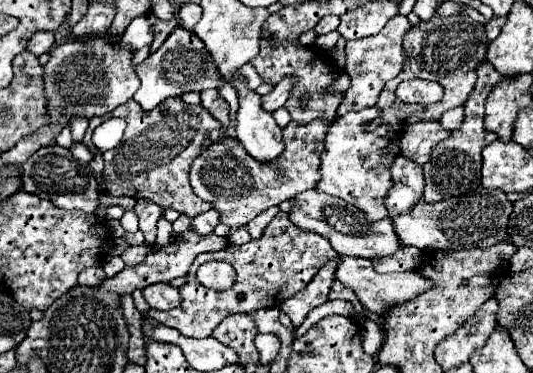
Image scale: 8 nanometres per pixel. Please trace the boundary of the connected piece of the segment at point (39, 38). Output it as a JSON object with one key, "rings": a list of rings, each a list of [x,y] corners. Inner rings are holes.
{"rings":[[[35,31],[35,35],[31,37],[31,43],[29,43],[29,51],[33,53],[33,55],[41,55],[41,53],[47,53],[49,49],[51,49],[51,45],[53,45],[53,33],[51,31]]]}

